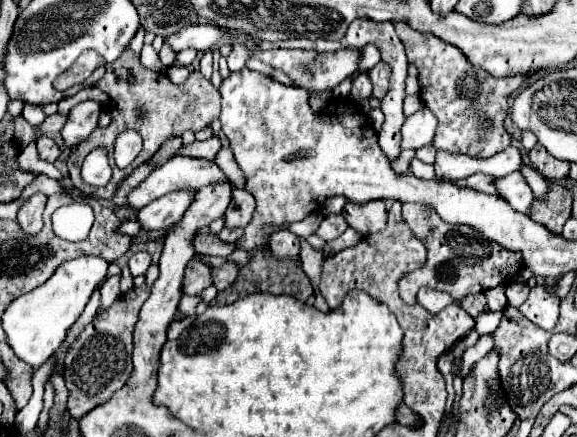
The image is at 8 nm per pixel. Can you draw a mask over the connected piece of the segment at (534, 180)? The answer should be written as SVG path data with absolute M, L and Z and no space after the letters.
M523 163L519 171L521 171L521 175L525 177L525 181L529 183L529 187L533 189L533 193L535 193L537 197L543 197L543 193L547 191L545 179L543 179L537 171L533 171L533 169L531 169L531 165L527 165L527 163Z

